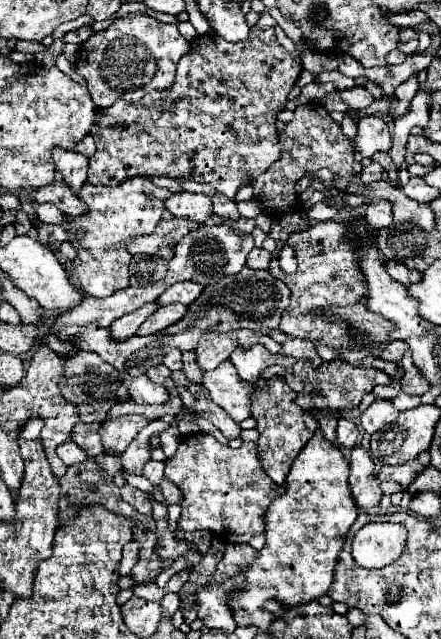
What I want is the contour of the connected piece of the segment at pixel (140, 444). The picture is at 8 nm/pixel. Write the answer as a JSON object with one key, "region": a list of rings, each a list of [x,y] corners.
{"region":[[[161,419],[153,420],[144,427],[121,455],[123,468],[130,473],[142,475],[144,465],[151,458],[151,450],[148,445],[150,438],[161,434],[169,427],[170,425]]]}

